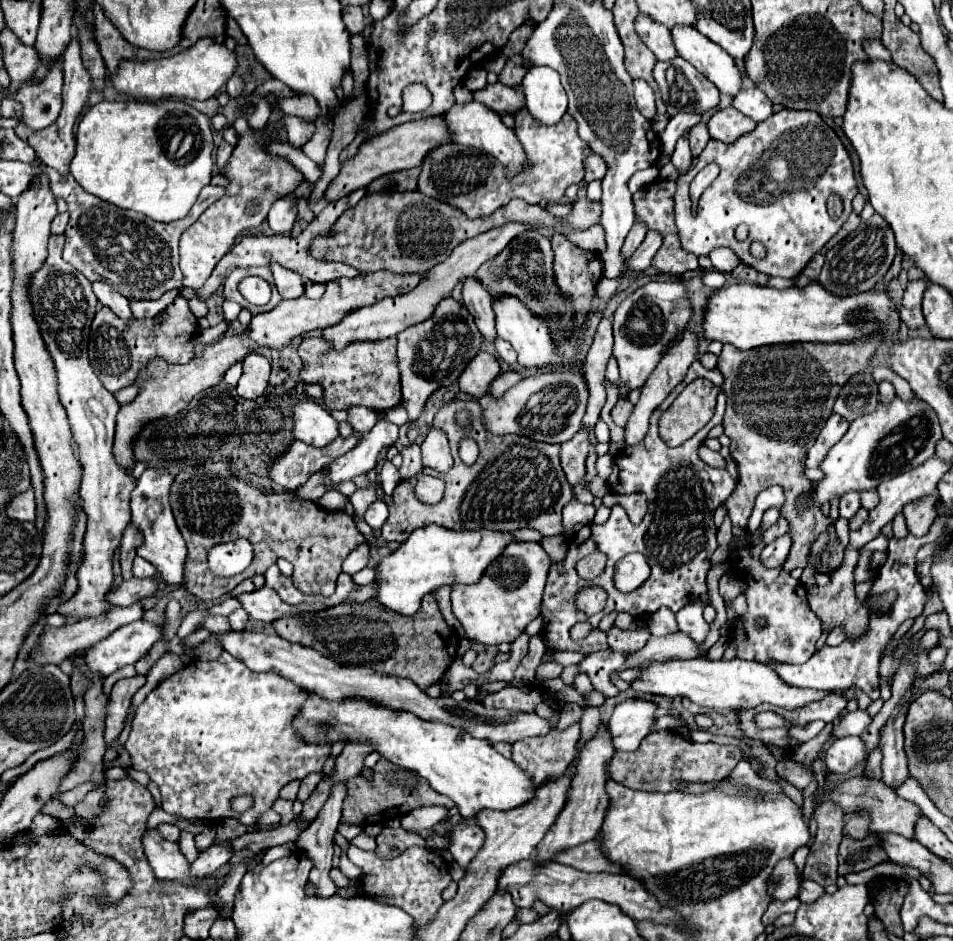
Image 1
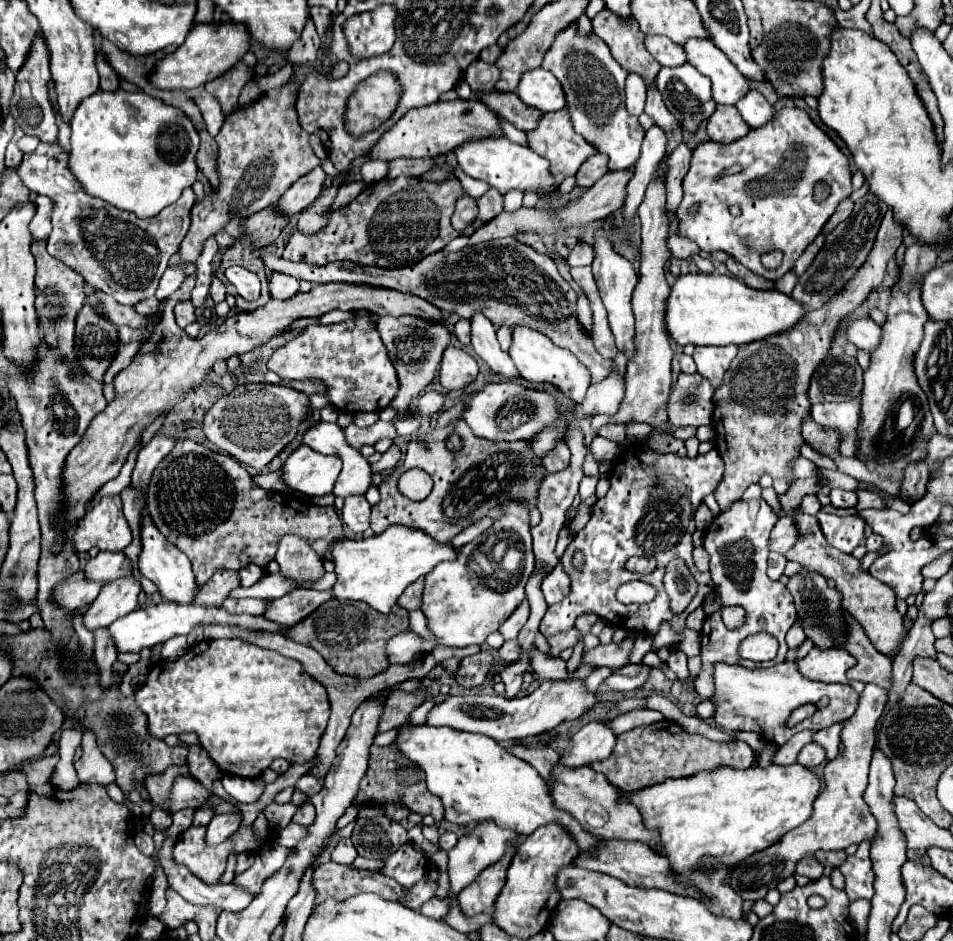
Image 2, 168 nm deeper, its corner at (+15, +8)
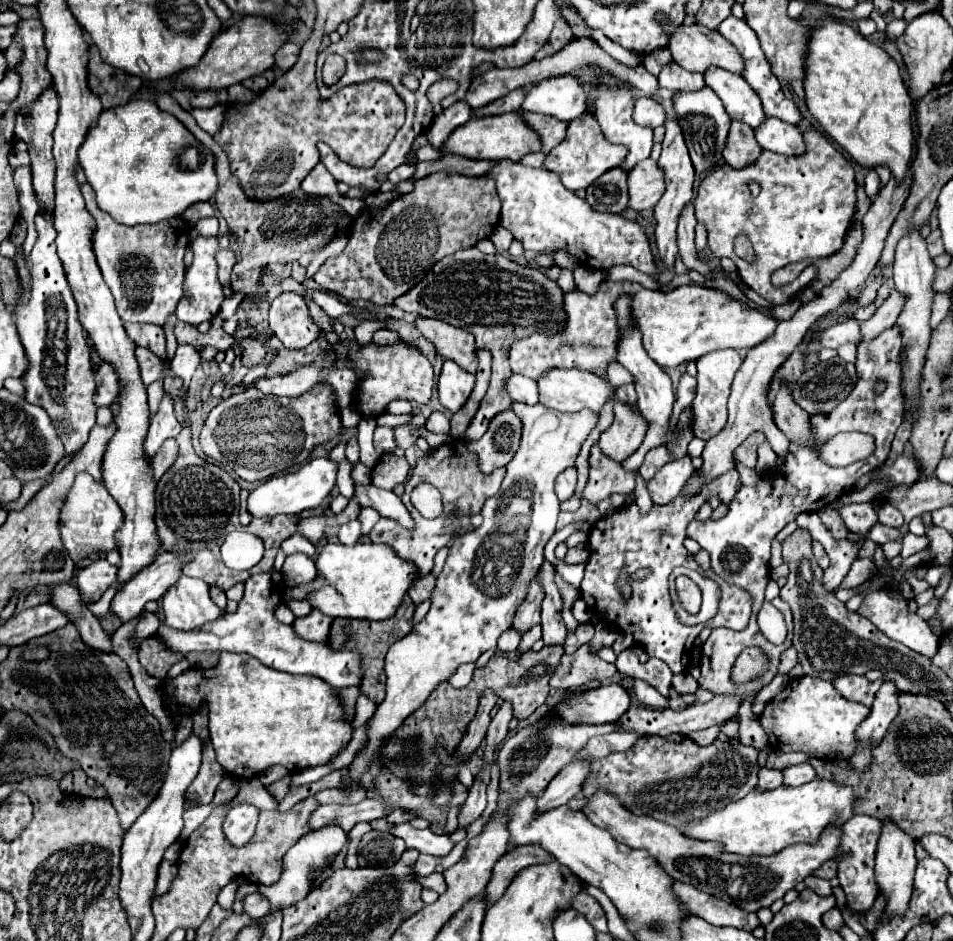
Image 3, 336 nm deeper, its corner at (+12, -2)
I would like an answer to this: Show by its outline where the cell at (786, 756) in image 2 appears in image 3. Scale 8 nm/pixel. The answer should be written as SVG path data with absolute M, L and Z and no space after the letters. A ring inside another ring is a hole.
M762 766L760 772L758 772L758 788L760 790L772 790L776 786L782 784L782 770L776 770L776 768L768 768L768 766Z

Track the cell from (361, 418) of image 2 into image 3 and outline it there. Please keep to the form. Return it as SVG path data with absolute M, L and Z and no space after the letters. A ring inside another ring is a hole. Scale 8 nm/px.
M376 426L376 430L374 430L374 448L376 448L378 454L386 454L386 452L392 452L396 448L392 428Z

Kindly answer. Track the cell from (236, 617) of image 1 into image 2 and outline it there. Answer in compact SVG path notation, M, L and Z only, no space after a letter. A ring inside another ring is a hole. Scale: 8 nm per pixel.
M227 598L223 602L223 608L231 614L265 614L269 606L269 600L257 600L257 598Z

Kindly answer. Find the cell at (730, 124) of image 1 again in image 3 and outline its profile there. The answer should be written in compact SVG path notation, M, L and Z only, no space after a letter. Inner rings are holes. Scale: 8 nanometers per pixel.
M732 120L730 132L726 138L726 148L722 152L726 164L734 168L746 166L748 162L754 162L760 156L760 152L762 148L754 138L754 130L740 120Z

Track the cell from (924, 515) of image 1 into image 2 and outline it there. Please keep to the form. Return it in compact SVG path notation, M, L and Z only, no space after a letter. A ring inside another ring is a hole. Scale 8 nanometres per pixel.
M909 464L905 468L905 480L901 494L909 494L913 500L919 500L925 494L925 486L929 480L929 466L927 464Z

